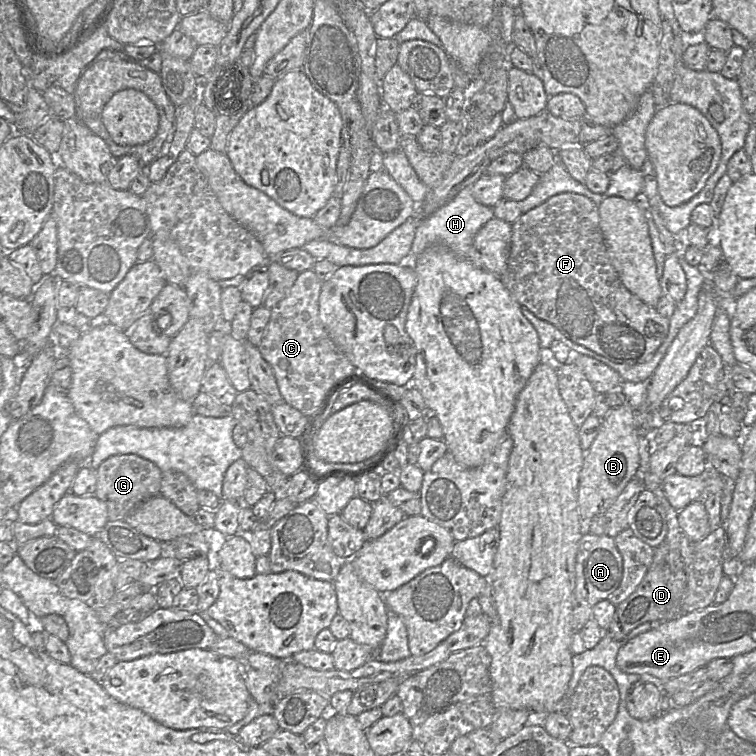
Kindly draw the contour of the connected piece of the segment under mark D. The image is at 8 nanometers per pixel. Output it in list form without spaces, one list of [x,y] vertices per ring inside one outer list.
[[[719,526],[712,531],[706,538],[695,544],[695,558],[690,565],[686,565],[680,549],[672,548],[667,543],[662,542],[654,548],[654,556],[651,566],[645,577],[638,585],[636,590],[622,603],[616,605],[616,610],[612,622],[607,631],[615,640],[622,640],[630,631],[639,625],[650,622],[653,624],[678,619],[693,611],[703,609],[713,604],[714,596],[719,583],[724,576],[722,566],[726,557],[727,533],[724,526]]]

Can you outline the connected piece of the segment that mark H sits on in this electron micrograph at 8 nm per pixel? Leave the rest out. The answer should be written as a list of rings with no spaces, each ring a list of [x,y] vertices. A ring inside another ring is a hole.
[[[468,186],[461,190],[450,202],[427,217],[419,218],[420,212],[418,206],[416,206],[416,213],[390,232],[375,247],[356,249],[328,241],[313,240],[306,243],[302,249],[316,260],[326,259],[337,267],[370,264],[398,265],[409,258],[416,259],[431,246],[442,246],[452,252],[457,259],[472,263],[474,237],[489,220],[494,218],[493,208],[478,203],[473,197],[472,186]]]

